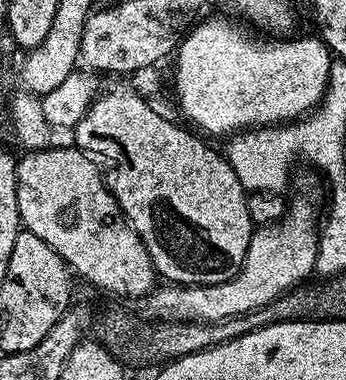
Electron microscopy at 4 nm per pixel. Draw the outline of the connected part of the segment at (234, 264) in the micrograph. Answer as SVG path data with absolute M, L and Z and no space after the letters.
M112 85L97 96L88 114L76 124L74 145L112 168L106 177L116 204L140 236L155 272L161 278L164 276L165 282L177 285L222 283L240 271L246 247L250 247L254 224L247 209L249 194L242 183L238 183L234 167L230 167L221 150L219 153L211 149L203 136L175 123L171 117L158 115L149 102L140 98L130 86Z

